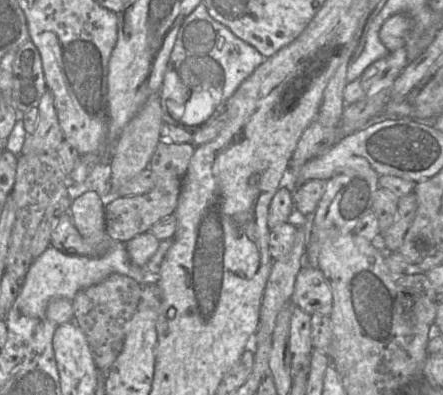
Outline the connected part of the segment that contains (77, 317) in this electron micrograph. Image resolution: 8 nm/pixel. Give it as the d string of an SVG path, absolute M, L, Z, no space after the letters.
M112 274L102 282L79 291L71 301L73 321L83 332L96 367L108 372L124 344L125 325L134 315L143 285L134 279Z

